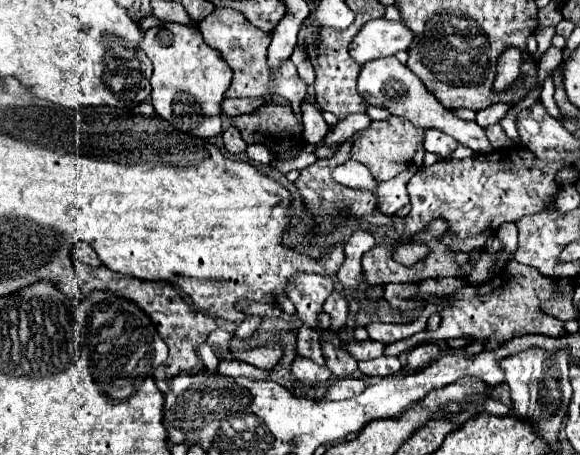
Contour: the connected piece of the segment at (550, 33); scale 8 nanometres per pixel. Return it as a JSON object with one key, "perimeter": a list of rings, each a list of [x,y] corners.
{"perimeter":[[[538,27],[535,31],[536,40],[538,42],[537,51],[532,58],[538,63],[543,53],[551,46],[552,38],[555,35],[555,27]]]}

